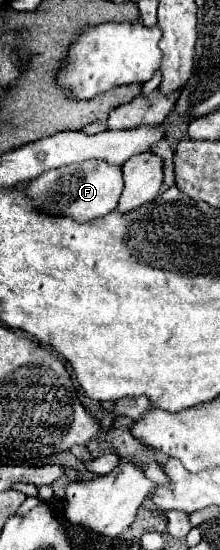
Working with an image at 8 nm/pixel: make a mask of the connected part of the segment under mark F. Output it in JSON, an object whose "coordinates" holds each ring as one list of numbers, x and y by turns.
{"coordinates":[[84,160,80,164,68,164,44,172,36,180,32,180,26,190,36,208,48,214,70,216,78,222,90,222,94,218,106,216,116,208,120,190,124,190,124,178,120,166,116,164,108,164,104,160]]}

